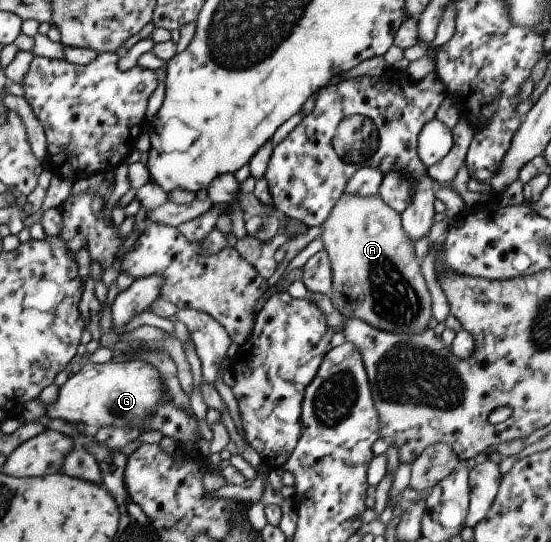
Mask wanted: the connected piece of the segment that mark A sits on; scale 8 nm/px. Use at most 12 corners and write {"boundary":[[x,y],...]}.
{"boundary":[[342,193],[320,227],[334,309],[414,335],[430,295],[401,218]]}

